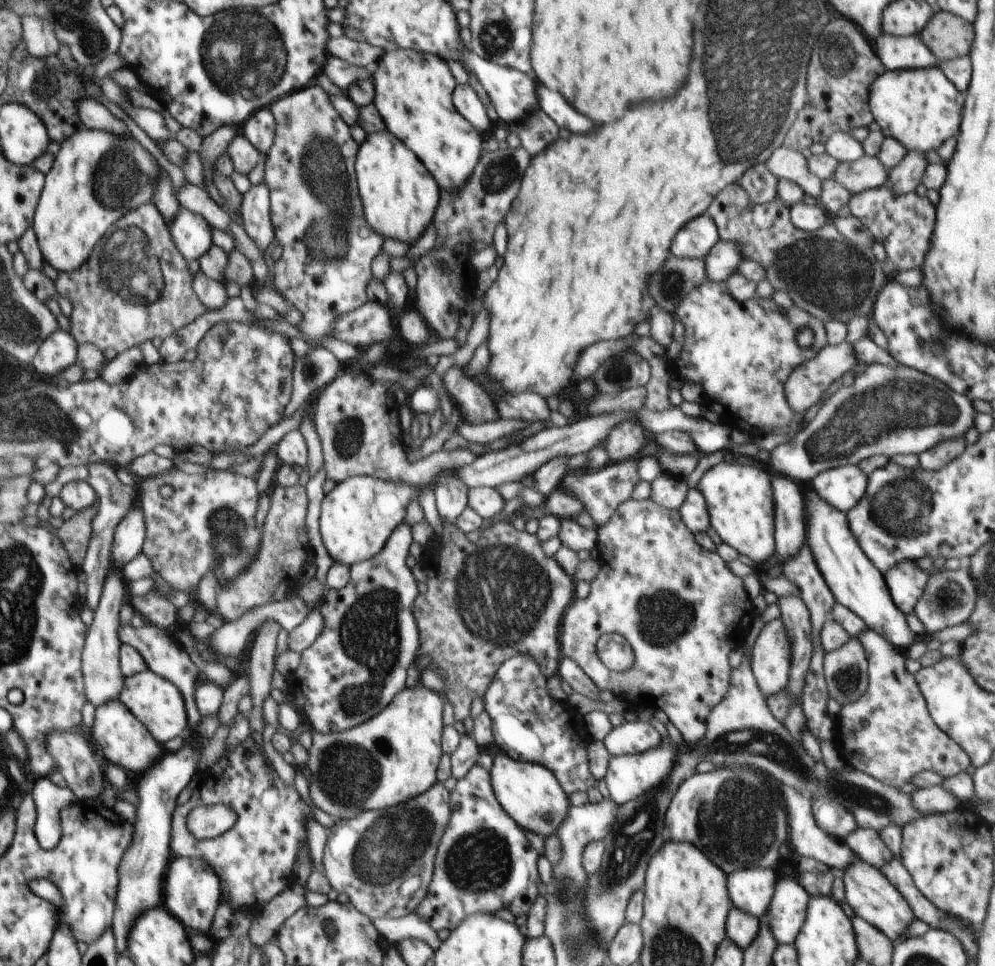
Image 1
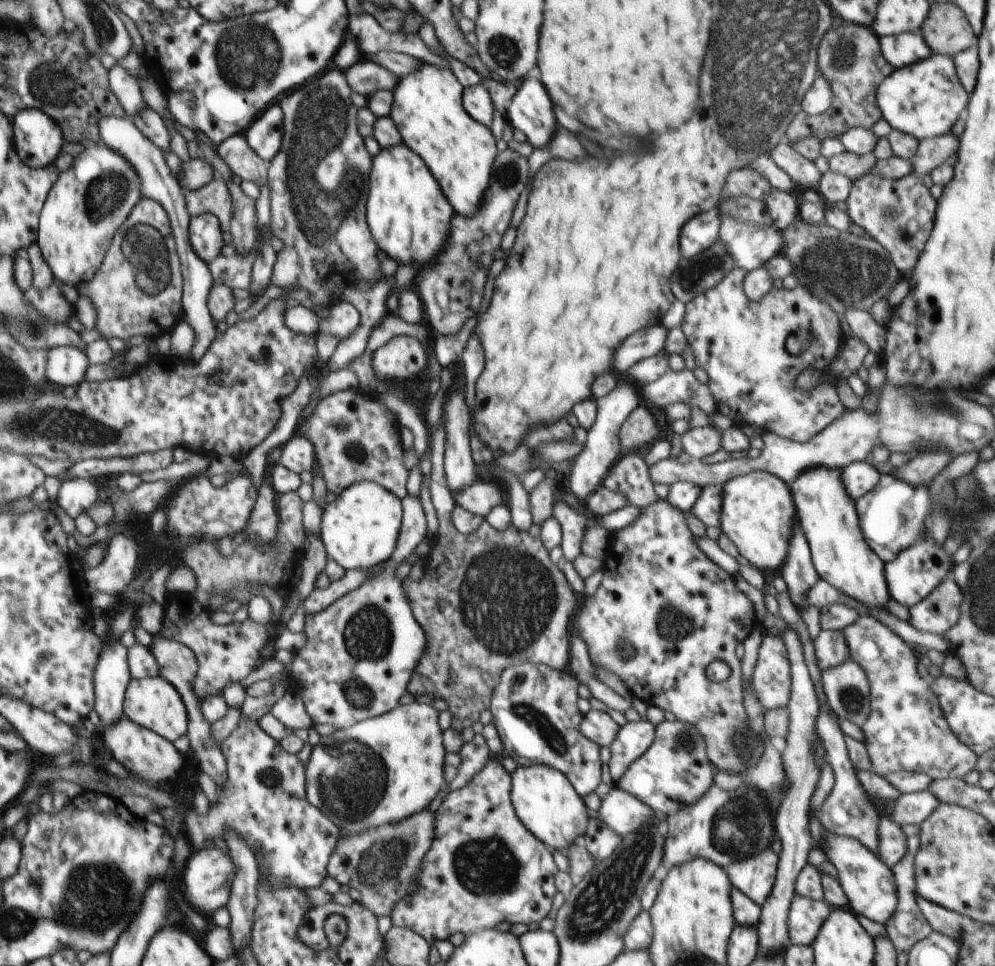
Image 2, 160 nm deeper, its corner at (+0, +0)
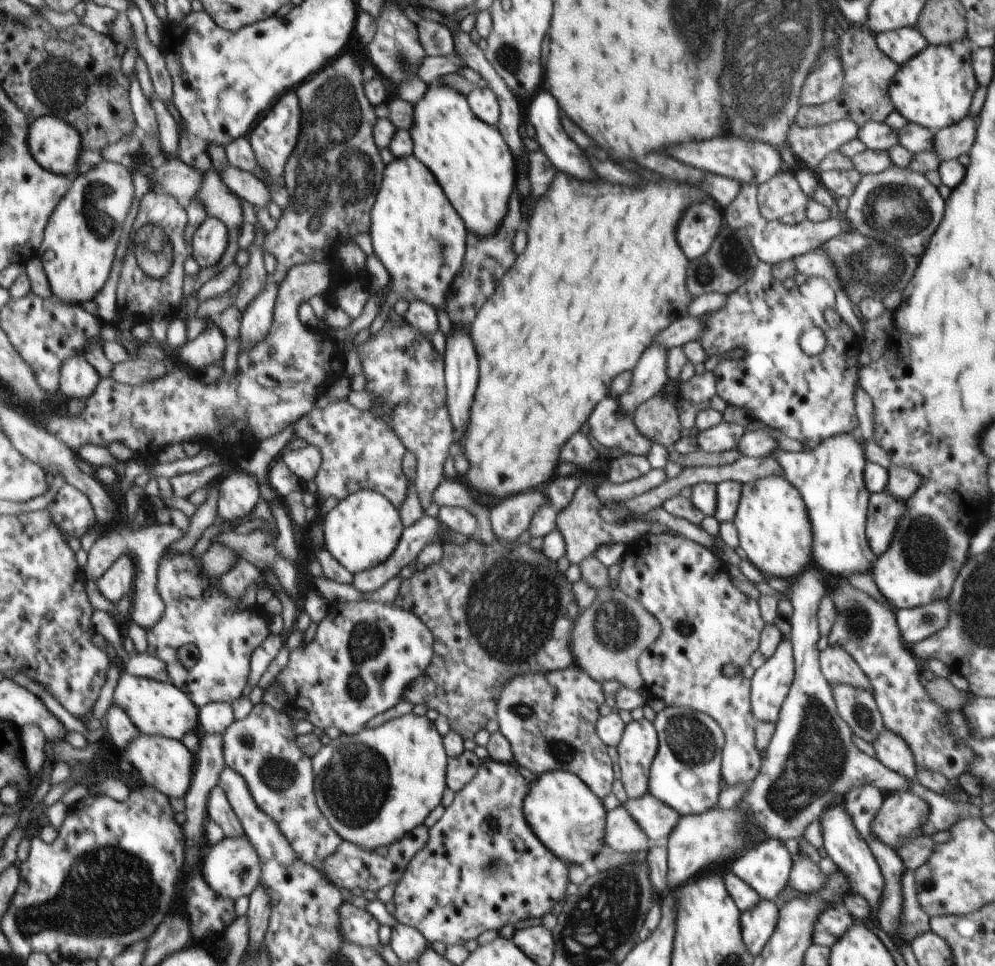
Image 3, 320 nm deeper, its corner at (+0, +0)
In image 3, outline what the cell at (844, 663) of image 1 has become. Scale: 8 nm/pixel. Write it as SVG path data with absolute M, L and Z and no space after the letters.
M831 685L837 713L848 723L856 737L873 743L885 729L882 713L870 691L854 688L850 685Z

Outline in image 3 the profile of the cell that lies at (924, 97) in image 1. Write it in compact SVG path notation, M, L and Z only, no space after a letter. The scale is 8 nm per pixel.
M966 36L952 45L928 45L901 65L889 84L888 92L895 109L908 123L919 124L935 133L966 117L978 81L972 68L972 51Z

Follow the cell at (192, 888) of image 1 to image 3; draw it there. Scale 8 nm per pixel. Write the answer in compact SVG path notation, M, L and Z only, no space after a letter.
M245 835L224 837L217 844L210 846L202 856L202 866L205 881L213 887L217 895L235 901L240 896L252 896L261 882L261 856L256 847Z

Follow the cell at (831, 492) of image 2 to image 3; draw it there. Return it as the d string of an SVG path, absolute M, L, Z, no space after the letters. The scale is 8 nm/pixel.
M857 432L834 435L825 441L814 444L812 449L799 452L788 452L776 449L771 455L783 468L784 477L790 481L802 495L813 530L813 560L817 562L830 576L848 580L855 572L871 572L877 556L870 550L865 537L865 522L867 506L871 492L866 488L864 469L866 455L864 445Z

